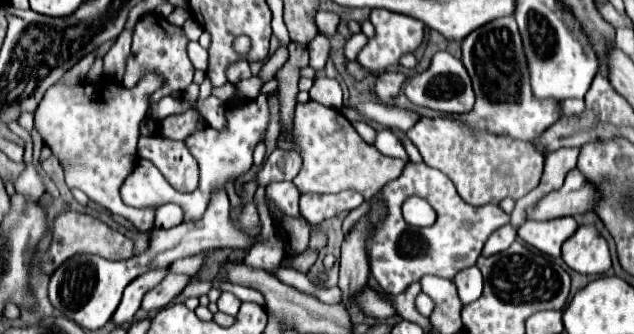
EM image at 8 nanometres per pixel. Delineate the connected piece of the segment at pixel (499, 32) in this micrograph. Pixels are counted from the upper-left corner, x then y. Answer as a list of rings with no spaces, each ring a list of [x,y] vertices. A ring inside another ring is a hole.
[[[513,16],[493,20],[465,36],[461,42],[461,62],[473,80],[477,102],[469,114],[453,114],[453,118],[479,130],[485,128],[493,134],[509,134],[521,140],[535,140],[561,118],[561,112],[557,112],[561,104],[557,100],[537,100],[529,88],[529,68]]]

